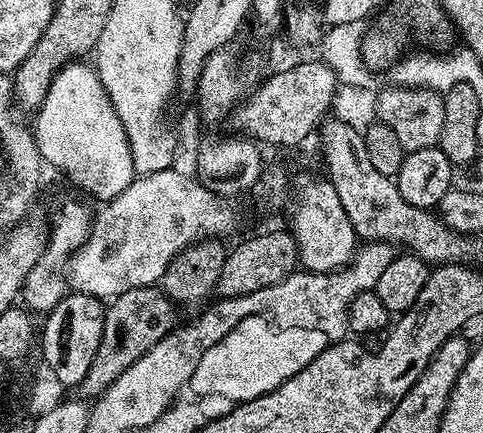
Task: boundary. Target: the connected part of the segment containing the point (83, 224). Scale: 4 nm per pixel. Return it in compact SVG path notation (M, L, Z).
M67 199L49 218L49 230L47 233L47 248L43 256L29 269L29 277L23 283L21 292L22 302L28 311L32 313L46 313L51 311L68 294L67 276L65 274L67 264L71 262L71 256L85 245L85 241L91 232L93 211L90 211L83 203L75 199Z

